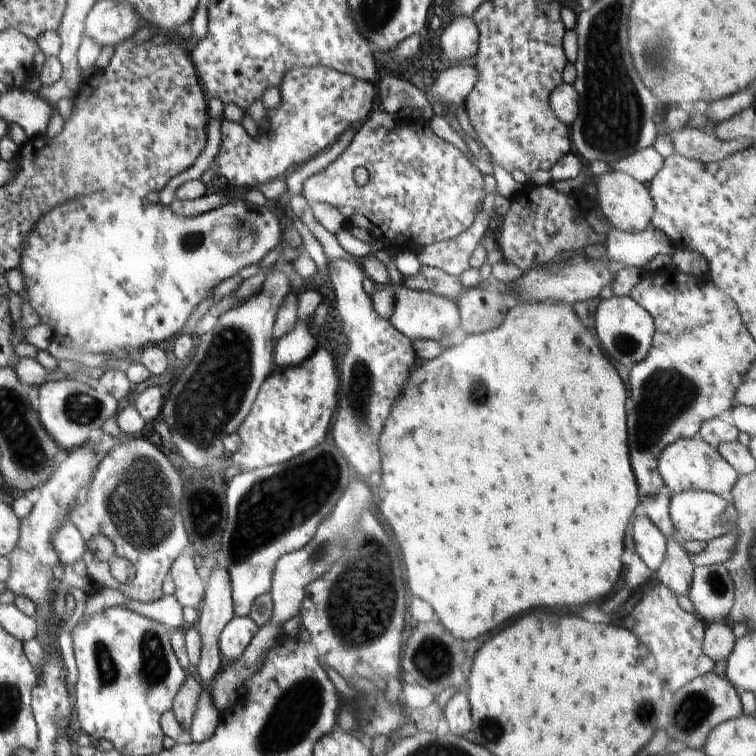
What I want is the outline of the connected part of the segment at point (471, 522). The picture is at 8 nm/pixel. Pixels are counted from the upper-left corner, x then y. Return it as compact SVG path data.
M518 301L510 304L504 324L492 332L475 333L466 336L462 344L444 350L437 358L426 361L414 370L405 385L403 396L394 404L390 417L379 439L382 452L382 486L378 500L378 511L390 524L408 574L408 588L414 596L430 602L438 614L442 626L460 640L474 640L496 626L504 624L508 618L534 610L538 606L548 608L580 608L590 602L600 602L608 598L614 584L620 578L622 554L624 554L624 534L630 518L636 516L641 505L637 481L628 458L626 444L626 388L602 354L598 342L592 338L588 328L574 316L572 306L550 304L550 301Z

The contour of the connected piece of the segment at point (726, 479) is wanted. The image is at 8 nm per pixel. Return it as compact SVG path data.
M697 436L680 438L670 444L660 456L658 467L664 485L672 495L685 491L705 491L730 501L734 486L740 478L738 472L718 453L717 448Z

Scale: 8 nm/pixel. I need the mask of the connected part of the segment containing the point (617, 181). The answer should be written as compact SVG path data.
M612 166L610 172L597 176L596 187L598 194L597 200L601 206L601 212L607 220L617 230L627 231L628 233L639 233L644 231L650 224L650 220L655 212L655 205L647 190L642 183L628 174L617 170Z

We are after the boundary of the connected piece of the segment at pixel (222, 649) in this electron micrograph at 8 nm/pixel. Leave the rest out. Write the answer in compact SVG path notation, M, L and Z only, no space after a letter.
M248 615L234 616L218 636L218 648L222 659L227 663L240 658L261 628Z

